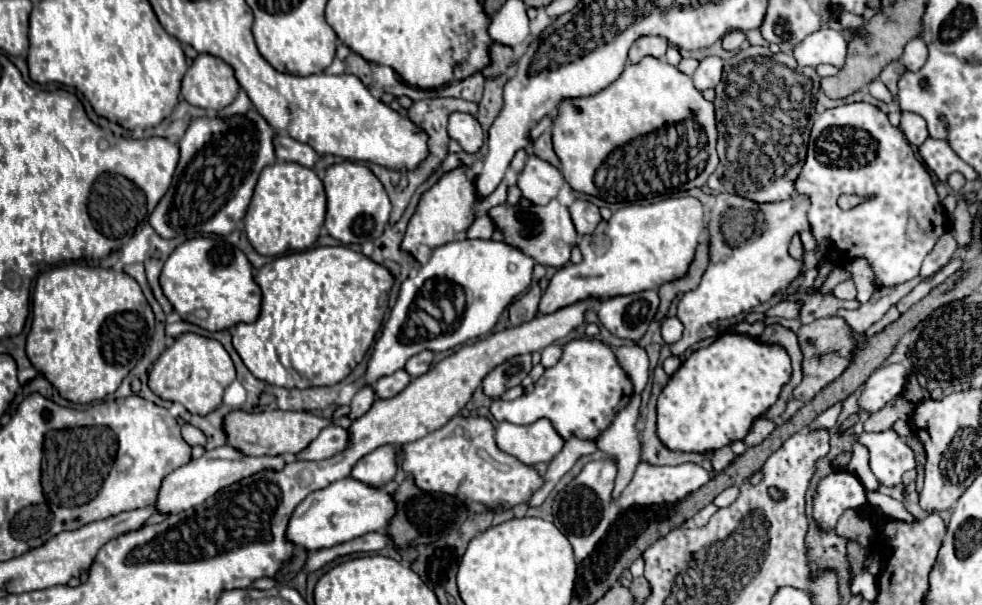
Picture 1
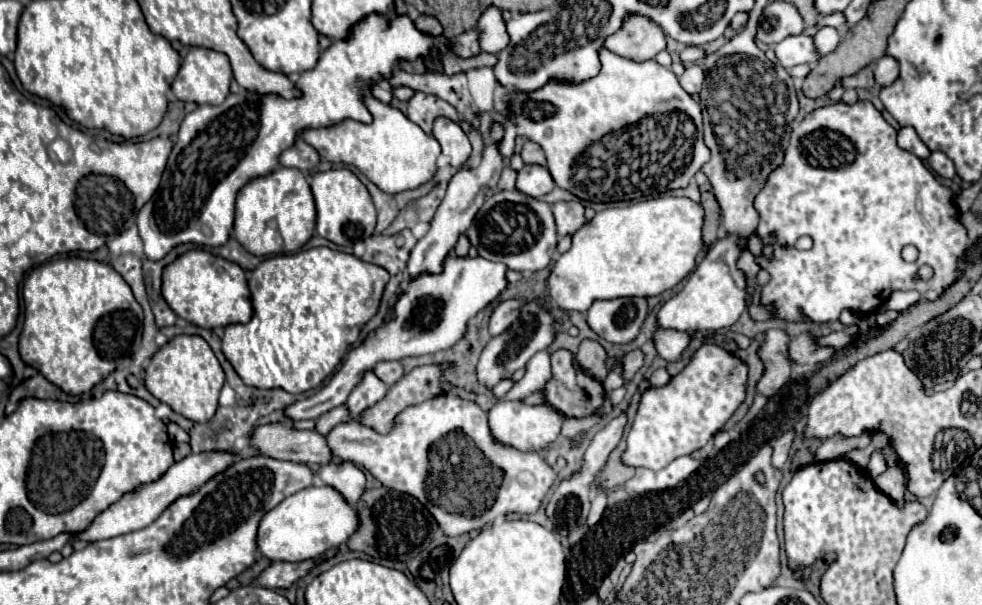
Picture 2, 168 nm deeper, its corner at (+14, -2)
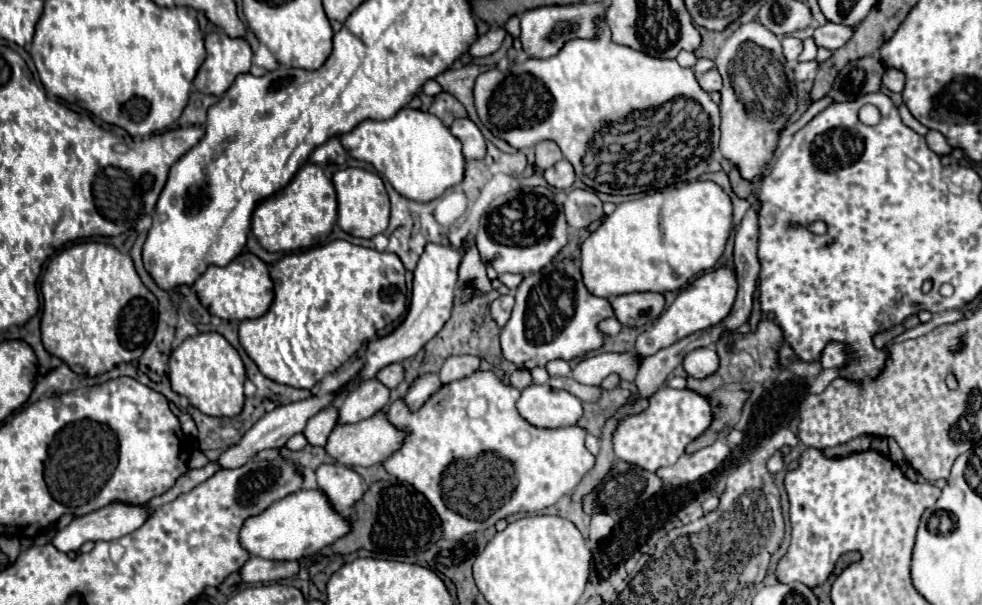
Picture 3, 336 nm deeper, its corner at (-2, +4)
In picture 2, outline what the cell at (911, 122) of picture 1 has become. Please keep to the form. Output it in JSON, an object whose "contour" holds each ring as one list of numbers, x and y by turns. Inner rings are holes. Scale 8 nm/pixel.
{"contour":[[902,127,898,131,898,145,910,153,914,153,916,157,928,157,930,149,920,141,920,137,916,135,916,131,912,127]]}

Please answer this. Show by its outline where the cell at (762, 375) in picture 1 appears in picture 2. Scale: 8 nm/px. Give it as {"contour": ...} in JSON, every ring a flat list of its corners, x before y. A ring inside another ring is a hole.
{"contour":[[714,343,702,345,668,385,642,393,638,415,628,433,624,463,658,471,674,459,702,449,744,403,744,381,748,381,746,363]]}

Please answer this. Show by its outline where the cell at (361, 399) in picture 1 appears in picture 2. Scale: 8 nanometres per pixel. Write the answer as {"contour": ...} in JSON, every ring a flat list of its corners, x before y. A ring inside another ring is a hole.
{"contour":[[340,405,340,407,324,413,322,417,318,417,316,431,322,433,322,435,326,435,332,427,336,427,336,425,340,425,344,421,352,421,352,417,348,417,348,407,346,405]]}

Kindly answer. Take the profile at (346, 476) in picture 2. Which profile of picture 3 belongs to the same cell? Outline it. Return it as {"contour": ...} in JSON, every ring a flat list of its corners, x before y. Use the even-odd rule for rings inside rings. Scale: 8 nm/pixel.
{"contour":[[320,465,316,469,316,481,332,509,340,515,346,515,366,491,360,475,344,465]]}

